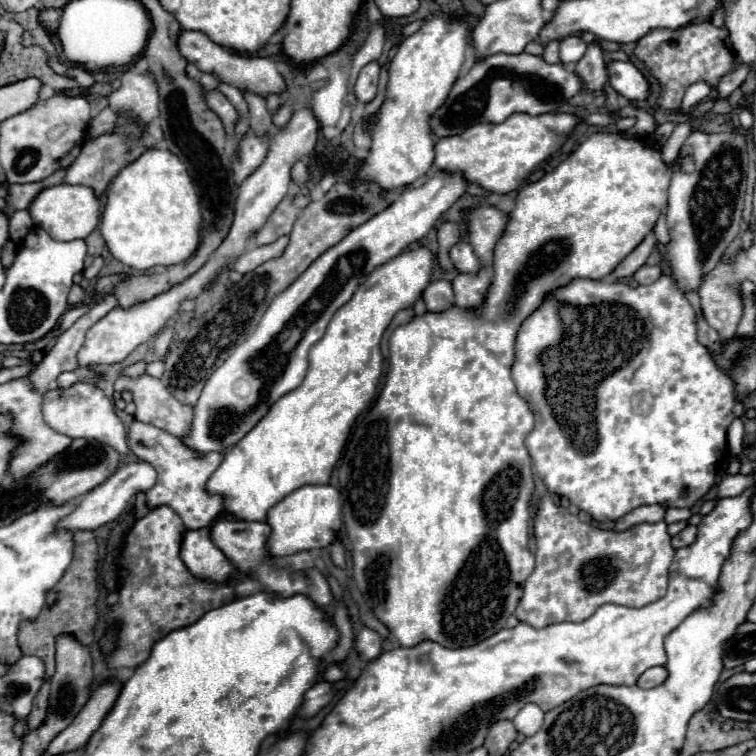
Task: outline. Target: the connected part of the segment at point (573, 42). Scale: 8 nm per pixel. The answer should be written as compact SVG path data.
M568 36L560 42L560 60L564 64L574 64L578 62L586 52L586 44L580 36Z

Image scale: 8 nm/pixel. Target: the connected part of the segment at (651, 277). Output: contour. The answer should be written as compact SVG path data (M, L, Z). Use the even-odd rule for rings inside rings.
M644 264L642 268L638 268L638 272L634 272L634 280L638 284L652 284L654 280L658 280L658 276L662 276L662 268L660 266Z

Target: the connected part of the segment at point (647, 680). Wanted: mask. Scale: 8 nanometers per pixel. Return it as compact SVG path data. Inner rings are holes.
M654 666L654 668L648 668L640 678L638 678L638 686L640 688L654 688L658 684L662 684L666 680L668 672L664 666Z

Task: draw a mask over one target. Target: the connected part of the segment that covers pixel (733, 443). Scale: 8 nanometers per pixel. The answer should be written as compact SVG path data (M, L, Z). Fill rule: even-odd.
M732 424L728 428L728 446L730 446L730 454L740 454L744 450L744 426L742 424Z

